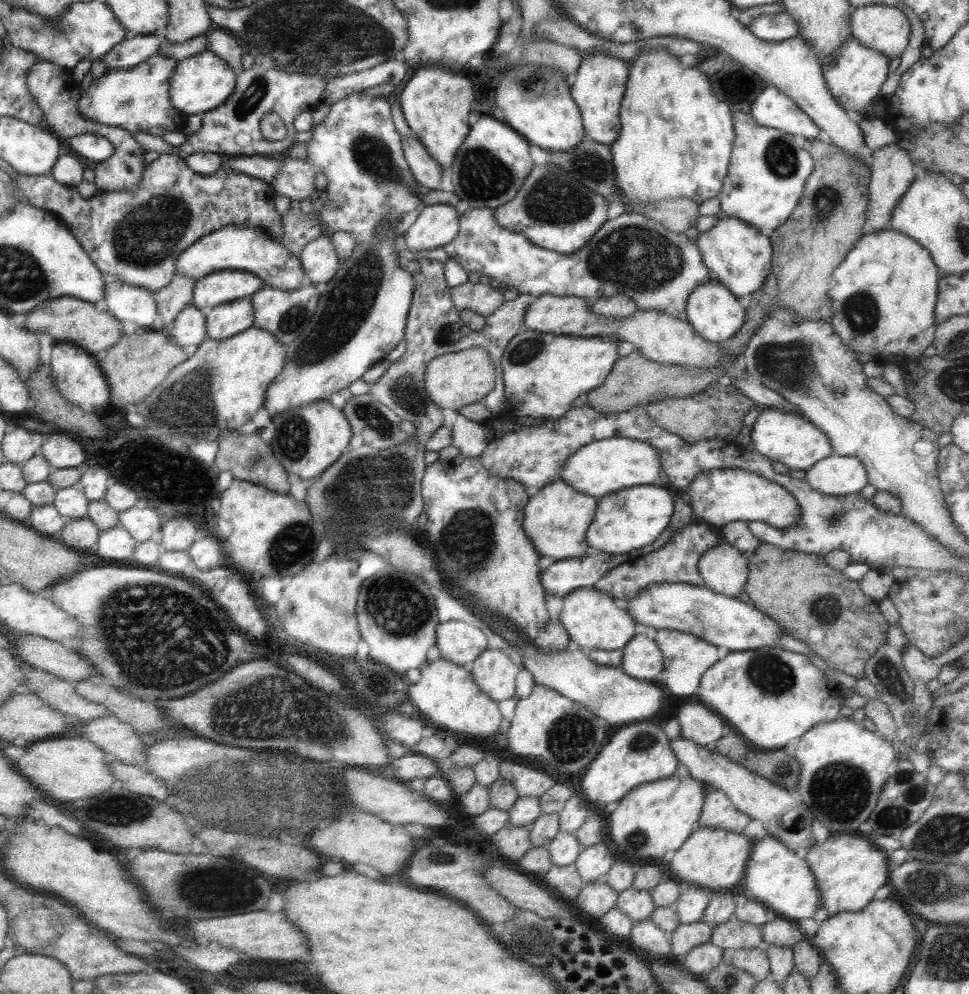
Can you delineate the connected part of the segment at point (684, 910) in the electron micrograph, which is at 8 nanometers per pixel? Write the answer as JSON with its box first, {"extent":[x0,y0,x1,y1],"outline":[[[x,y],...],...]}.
{"extent":[674,885,711,924],"outline":[[[690,885],[679,895],[674,909],[678,913],[681,924],[694,924],[701,921],[711,893],[706,888]]]}

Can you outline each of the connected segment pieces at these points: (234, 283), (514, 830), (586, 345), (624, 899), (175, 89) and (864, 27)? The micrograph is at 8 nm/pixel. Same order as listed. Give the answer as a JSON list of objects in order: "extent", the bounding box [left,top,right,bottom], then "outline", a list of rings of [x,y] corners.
[{"extent":[191,271,263,315],"outline":[[[217,271],[195,282],[191,304],[206,315],[215,306],[250,297],[263,287],[263,282],[250,273]]]},{"extent":[491,824,531,861],"outline":[[[508,824],[491,839],[504,860],[515,861],[522,858],[531,849],[529,835],[529,828],[510,827],[510,824]]]},{"extent":[501,328,620,420],"outline":[[[523,328],[504,348],[501,358],[503,387],[509,412],[521,420],[558,419],[574,408],[583,396],[598,388],[620,358],[615,340],[600,337],[578,337],[572,335],[552,335]]]},{"extent":[615,886,655,922],"outline":[[[633,886],[619,892],[615,907],[633,922],[651,918],[655,909],[650,890],[636,890]]]},{"extent":[169,51,237,116],"outline":[[[202,51],[190,58],[177,61],[170,77],[169,95],[172,106],[187,116],[216,109],[232,94],[237,74],[212,51]]]},{"extent":[850,4,911,59],"outline":[[[886,4],[853,9],[850,26],[852,37],[890,59],[904,52],[911,35],[911,22],[905,12]]]}]

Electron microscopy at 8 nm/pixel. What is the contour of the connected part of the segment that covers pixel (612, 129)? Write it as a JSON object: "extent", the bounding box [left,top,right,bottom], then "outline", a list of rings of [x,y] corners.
{"extent":[570,51,629,147],"outline":[[[604,51],[582,57],[570,87],[572,98],[581,112],[586,138],[609,147],[618,138],[621,127],[619,112],[628,77],[629,64],[621,58]]]}

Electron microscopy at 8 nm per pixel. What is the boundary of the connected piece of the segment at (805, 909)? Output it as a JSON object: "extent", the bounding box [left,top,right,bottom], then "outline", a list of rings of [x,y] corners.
{"extent":[739,836,821,921],"outline":[[[772,836],[755,840],[739,888],[744,890],[742,894],[746,898],[762,903],[778,916],[792,921],[812,918],[821,906],[816,879],[802,853],[788,850]]]}

